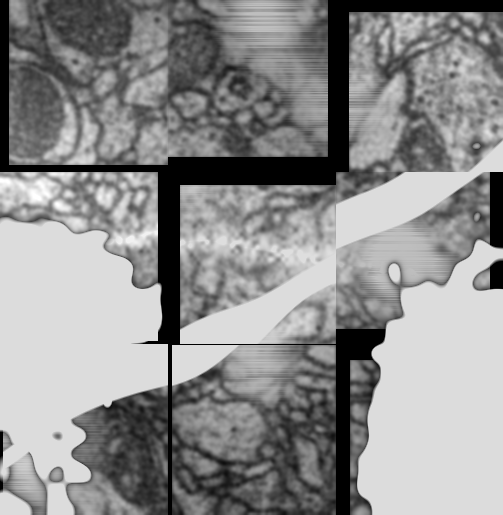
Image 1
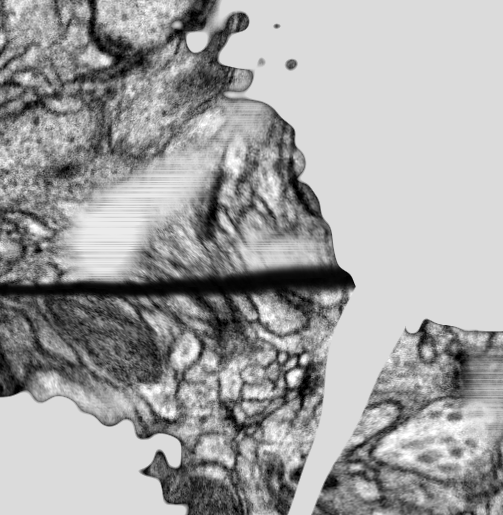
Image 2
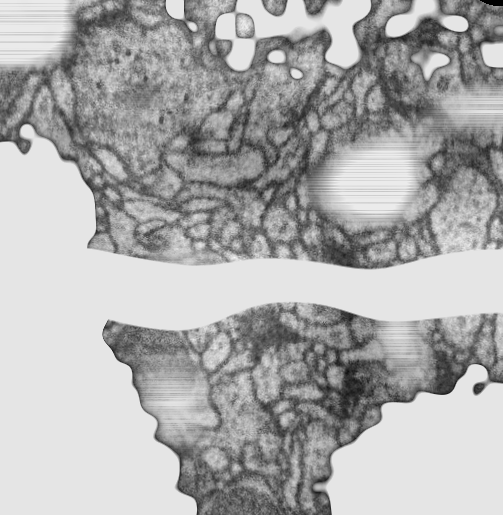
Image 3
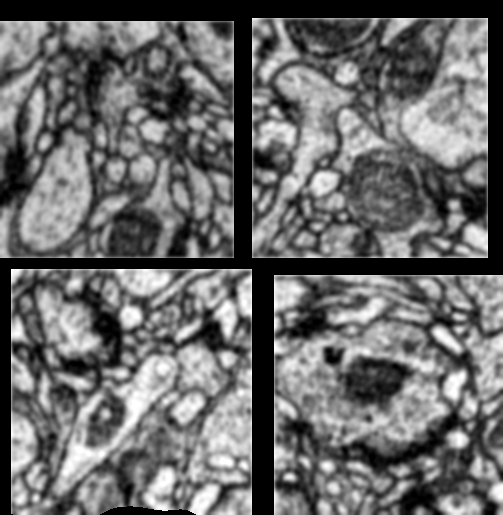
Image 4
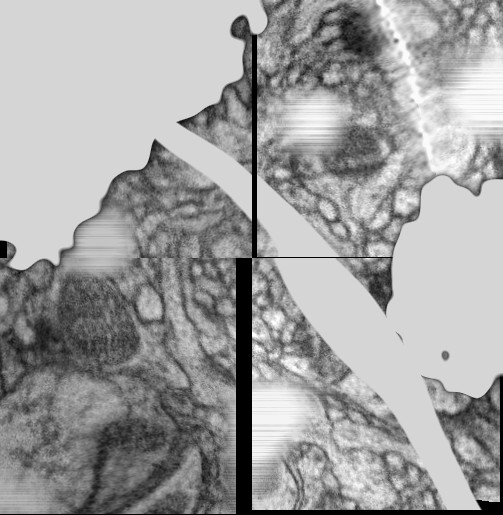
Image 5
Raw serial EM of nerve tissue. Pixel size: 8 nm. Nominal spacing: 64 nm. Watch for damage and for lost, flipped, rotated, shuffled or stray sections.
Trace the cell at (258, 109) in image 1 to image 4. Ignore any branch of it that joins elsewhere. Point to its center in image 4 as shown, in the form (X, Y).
(304, 238)

